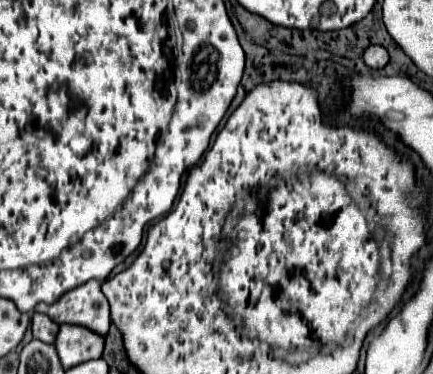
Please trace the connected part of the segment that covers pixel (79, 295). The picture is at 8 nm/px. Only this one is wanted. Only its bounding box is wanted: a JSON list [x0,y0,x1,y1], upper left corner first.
[36,281,110,335]

